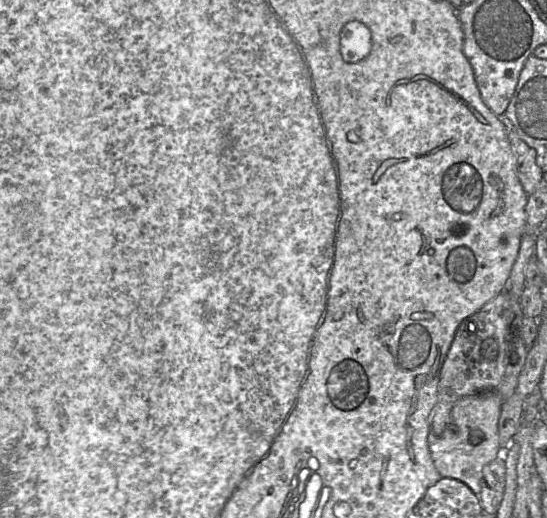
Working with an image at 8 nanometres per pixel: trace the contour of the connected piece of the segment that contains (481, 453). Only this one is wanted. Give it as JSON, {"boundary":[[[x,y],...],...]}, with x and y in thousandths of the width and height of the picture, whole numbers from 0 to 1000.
{"boundary":[[[888,753],[835,772],[821,801],[821,820],[806,840],[782,838],[782,863],[792,894],[810,923],[834,925],[874,956],[887,898],[921,875],[912,853],[910,811],[920,770],[907,753]]]}

